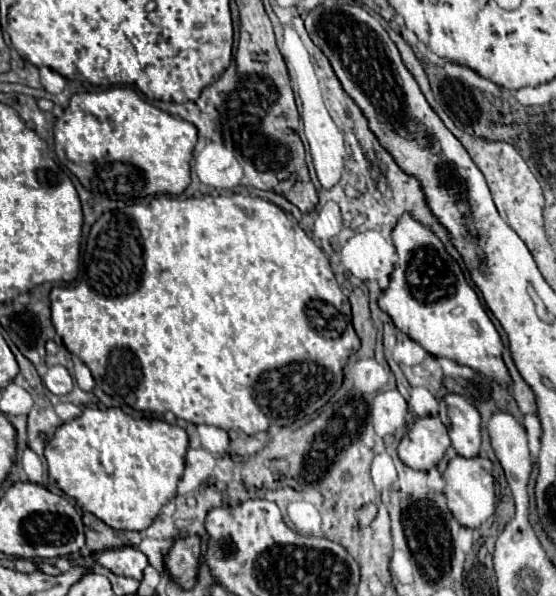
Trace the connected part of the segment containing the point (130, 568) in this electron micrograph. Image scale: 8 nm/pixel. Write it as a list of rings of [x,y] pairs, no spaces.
[[[124,546],[120,550],[104,550],[98,554],[98,564],[114,572],[116,576],[128,576],[134,580],[142,580],[142,572],[148,566],[146,554],[138,548]]]

